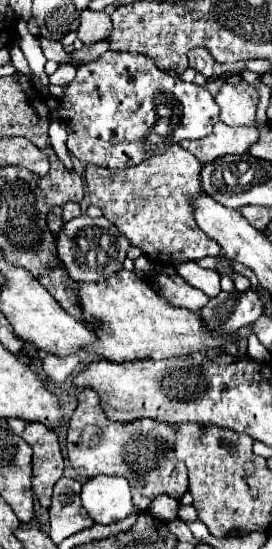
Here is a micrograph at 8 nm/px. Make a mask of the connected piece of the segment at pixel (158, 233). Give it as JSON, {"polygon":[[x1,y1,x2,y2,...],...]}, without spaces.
{"polygon":[[172,144,164,154,154,156,148,162,142,162,140,166,134,166,134,168,110,170,110,168,90,164,86,166,86,186,88,186,90,202,102,210,104,218,116,224,116,228,130,238,132,246,138,246,154,262,176,264,176,262,222,254,222,248,218,246,218,242,208,238,194,220,194,202,204,194,200,172,202,172,200,160,192,156,190,152,182,150,180,144]]}

